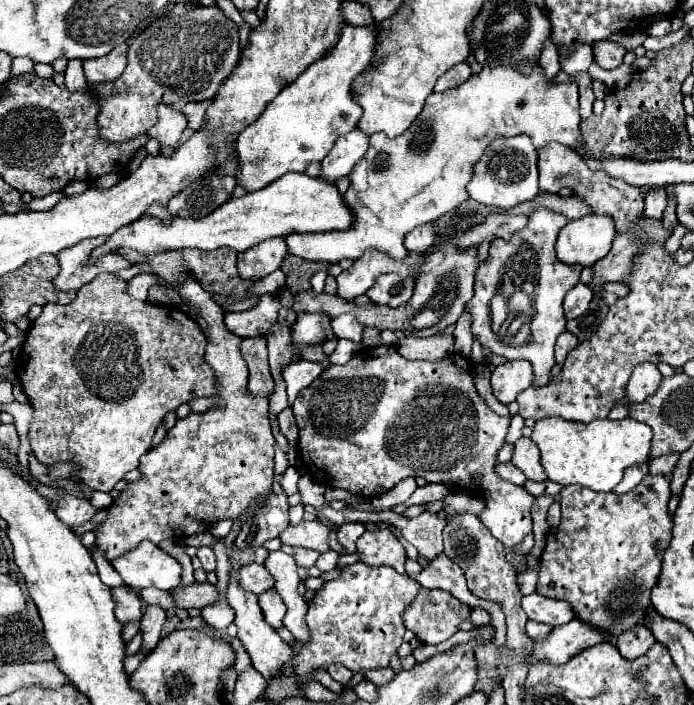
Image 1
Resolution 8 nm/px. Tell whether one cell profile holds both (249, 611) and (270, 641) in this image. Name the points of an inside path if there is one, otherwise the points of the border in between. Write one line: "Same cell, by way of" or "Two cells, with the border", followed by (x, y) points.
Same cell, by way of (254, 629)

